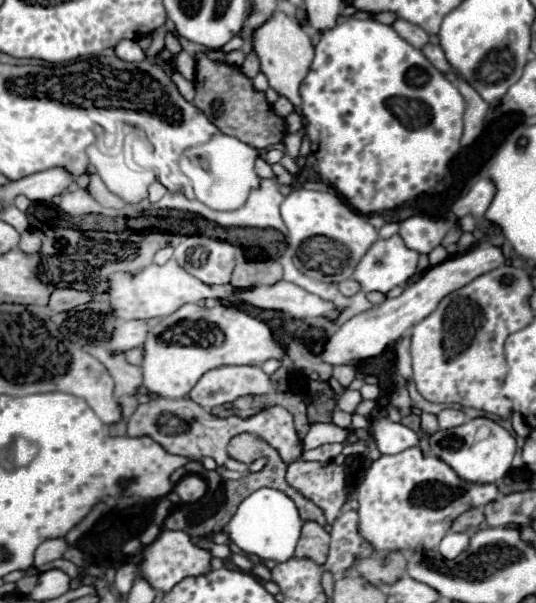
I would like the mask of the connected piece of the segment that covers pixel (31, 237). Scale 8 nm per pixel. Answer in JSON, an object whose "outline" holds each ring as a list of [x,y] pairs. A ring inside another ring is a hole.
{"outline":[[[24,231],[18,249],[26,251],[26,253],[38,253],[38,251],[40,251],[40,245],[42,245],[42,241],[40,241],[40,237],[38,237],[36,233],[32,233],[32,231]]]}

